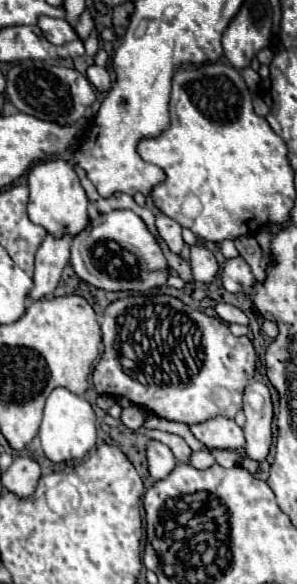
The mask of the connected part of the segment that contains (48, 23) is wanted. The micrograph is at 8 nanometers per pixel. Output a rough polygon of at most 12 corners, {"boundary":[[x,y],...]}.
{"boundary":[[40,17],[38,27],[54,45],[78,39],[66,19]]}

